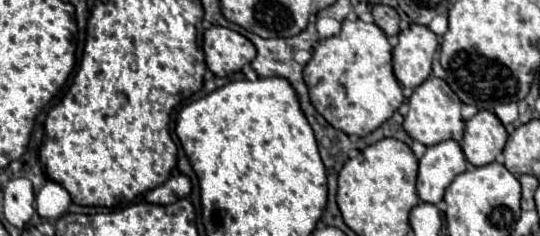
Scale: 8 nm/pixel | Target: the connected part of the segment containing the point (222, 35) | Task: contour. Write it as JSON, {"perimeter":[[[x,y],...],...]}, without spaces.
{"perimeter":[[[217,25],[205,31],[203,53],[207,69],[217,77],[237,73],[255,59],[255,47],[247,37]]]}

